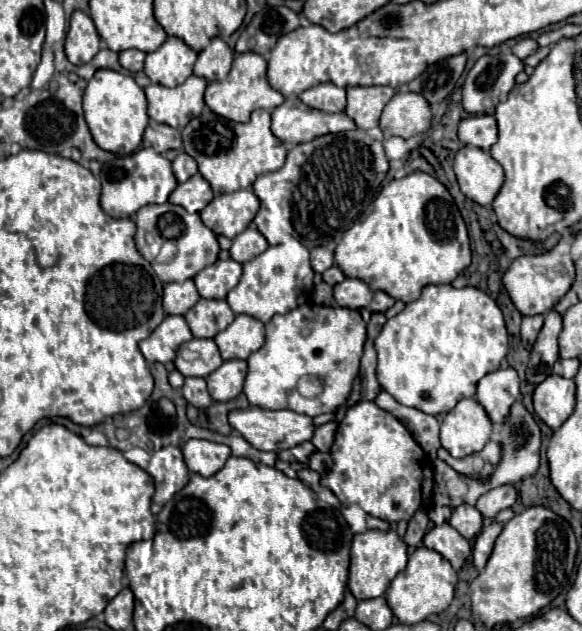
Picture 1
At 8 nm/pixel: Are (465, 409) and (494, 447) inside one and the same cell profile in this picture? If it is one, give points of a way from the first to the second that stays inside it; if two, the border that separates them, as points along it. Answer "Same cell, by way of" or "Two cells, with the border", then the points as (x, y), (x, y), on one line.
Two cells, with the border (441, 446), (448, 450), (454, 458), (460, 459), (480, 452), (491, 439)

